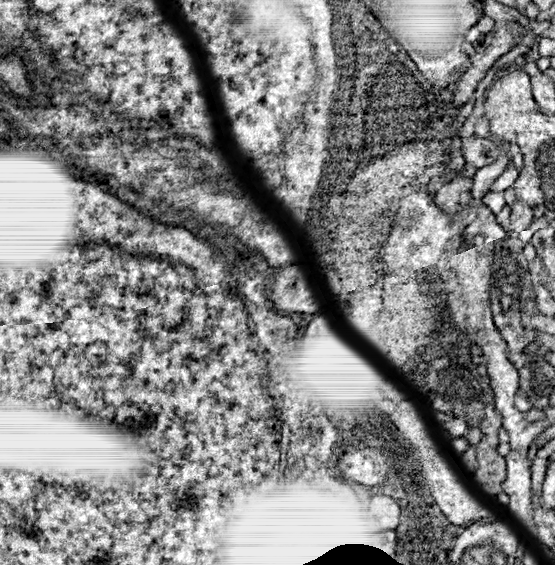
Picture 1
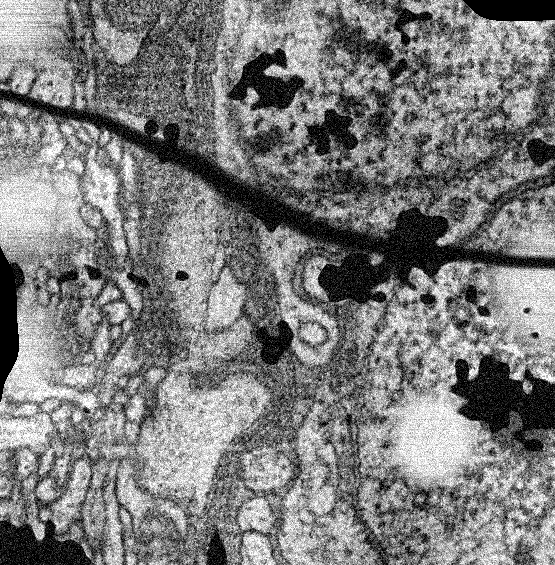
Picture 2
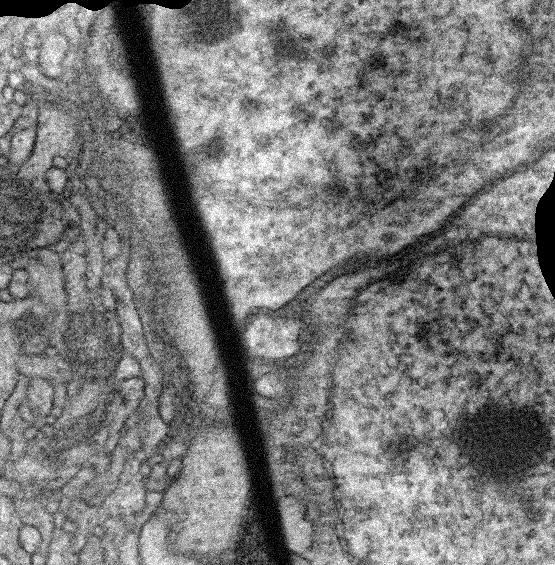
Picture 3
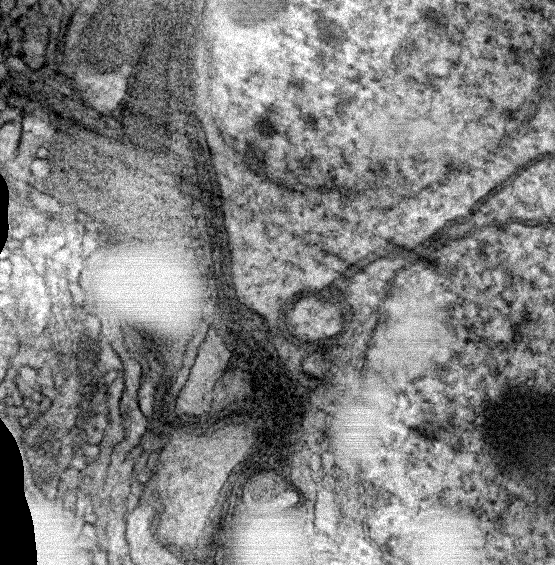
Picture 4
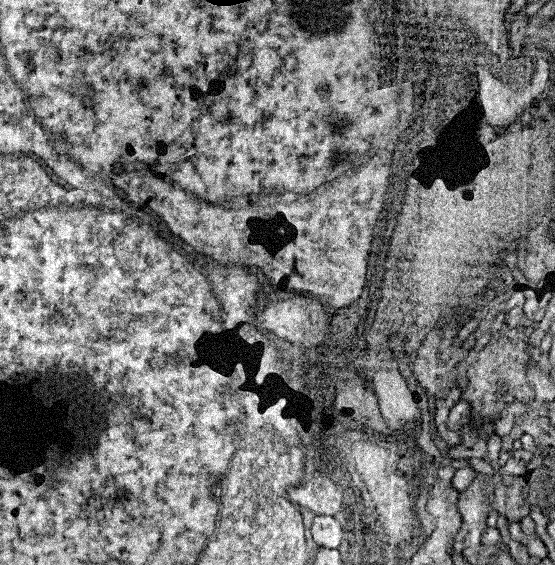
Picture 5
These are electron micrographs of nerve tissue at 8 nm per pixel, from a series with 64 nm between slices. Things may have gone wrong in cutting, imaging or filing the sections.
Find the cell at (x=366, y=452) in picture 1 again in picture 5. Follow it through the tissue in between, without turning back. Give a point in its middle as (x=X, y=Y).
(x=321, y=496)

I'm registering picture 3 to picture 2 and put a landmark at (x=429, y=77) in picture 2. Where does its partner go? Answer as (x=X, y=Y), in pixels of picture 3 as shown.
(x=385, y=76)

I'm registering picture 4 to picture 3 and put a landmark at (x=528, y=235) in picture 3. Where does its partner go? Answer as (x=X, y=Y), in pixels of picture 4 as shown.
(x=552, y=223)

